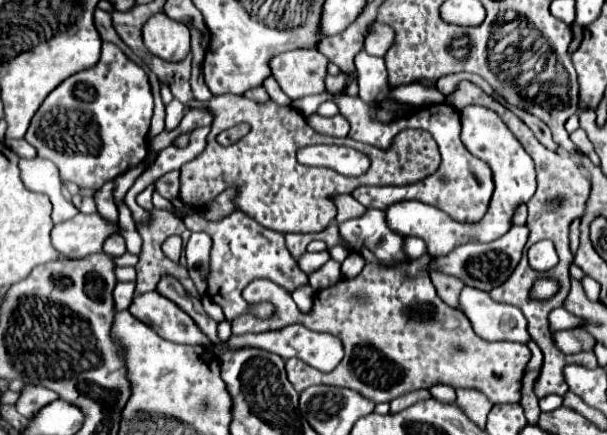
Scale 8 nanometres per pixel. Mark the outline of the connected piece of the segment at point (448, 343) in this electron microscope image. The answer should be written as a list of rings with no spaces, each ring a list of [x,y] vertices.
[[[424,254],[416,260],[410,262],[398,262],[394,266],[380,266],[376,262],[370,262],[362,268],[362,272],[356,278],[342,278],[338,284],[320,290],[314,294],[314,304],[310,312],[302,312],[288,290],[282,290],[282,286],[274,284],[272,280],[260,280],[256,278],[246,286],[242,292],[244,300],[250,304],[256,302],[272,302],[276,306],[276,318],[272,320],[256,320],[250,314],[234,318],[232,324],[232,334],[244,334],[244,332],[264,332],[264,330],[280,330],[290,324],[302,324],[310,330],[316,332],[330,332],[336,338],[342,340],[344,344],[344,358],[342,362],[330,372],[324,374],[306,362],[298,358],[286,360],[286,372],[288,380],[292,386],[302,392],[314,384],[326,384],[326,386],[340,386],[340,388],[350,388],[362,394],[364,398],[372,400],[374,404],[380,402],[392,402],[398,396],[404,396],[414,390],[430,388],[434,384],[446,384],[452,386],[454,390],[458,388],[474,388],[482,392],[492,404],[502,404],[502,402],[520,402],[520,386],[522,386],[522,376],[524,368],[530,360],[530,350],[524,344],[516,342],[488,342],[474,334],[470,320],[462,314],[462,310],[448,306],[446,302],[440,300],[436,294],[436,288],[428,276],[428,264],[430,264],[430,254]]]

